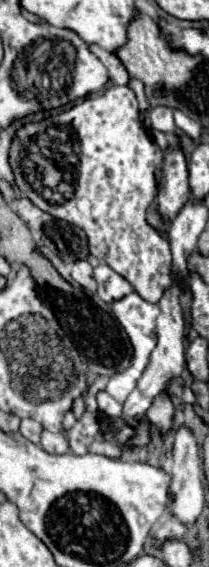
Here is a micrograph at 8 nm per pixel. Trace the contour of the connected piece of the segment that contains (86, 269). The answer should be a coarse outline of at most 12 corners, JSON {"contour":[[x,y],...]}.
{"contour":[[77,260],[71,278],[87,292],[95,292],[97,284],[93,268],[87,260]]}

